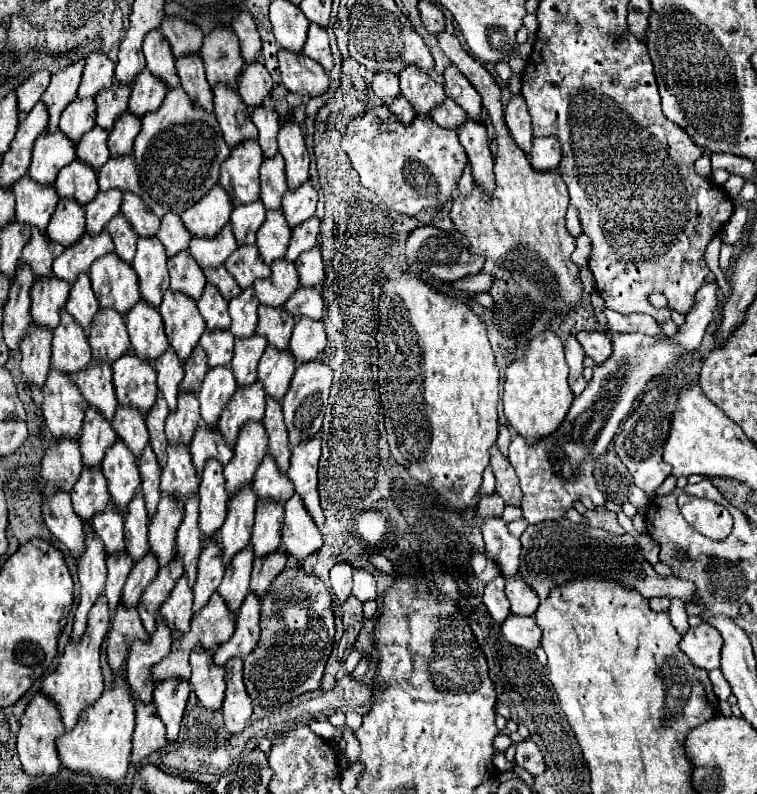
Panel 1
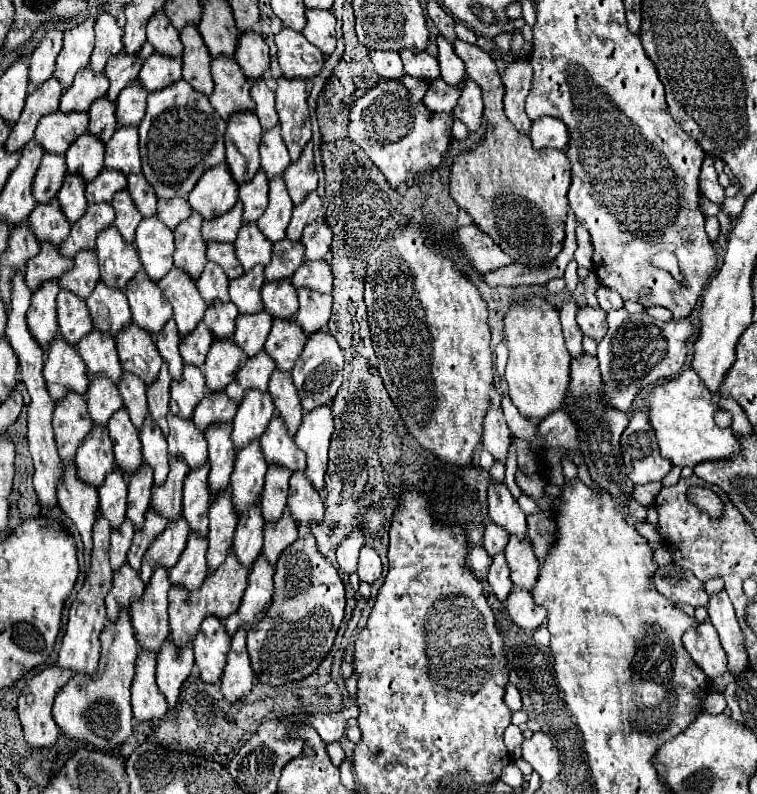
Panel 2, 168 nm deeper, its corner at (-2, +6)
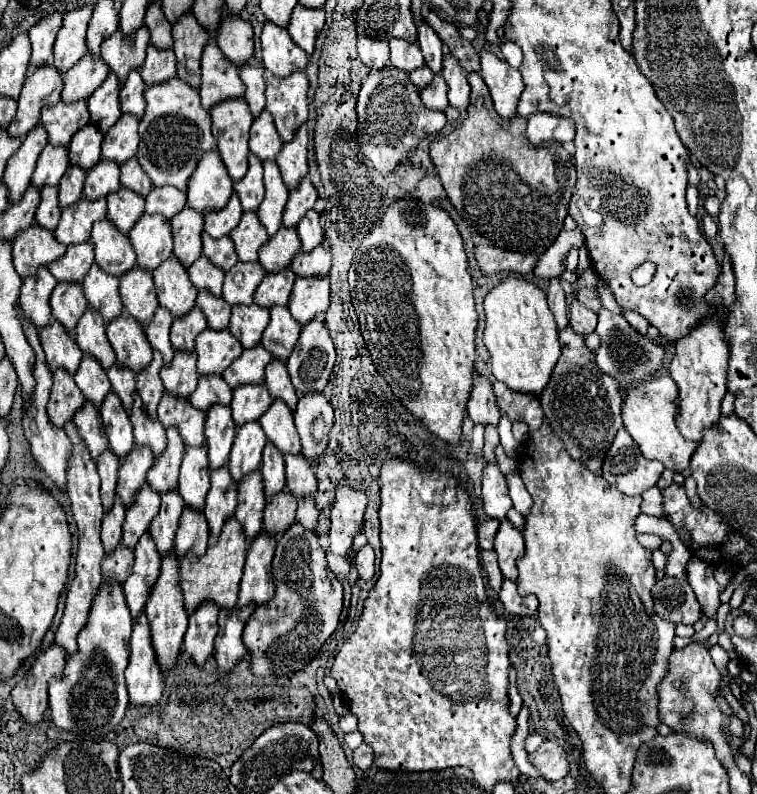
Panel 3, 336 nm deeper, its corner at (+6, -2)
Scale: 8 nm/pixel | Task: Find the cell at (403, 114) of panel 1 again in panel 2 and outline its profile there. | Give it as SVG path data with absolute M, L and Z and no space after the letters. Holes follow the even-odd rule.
M403 75L401 83L409 91L409 99L413 99L413 103L421 103L423 101L425 91L427 91L427 83L423 79L415 79L415 77Z

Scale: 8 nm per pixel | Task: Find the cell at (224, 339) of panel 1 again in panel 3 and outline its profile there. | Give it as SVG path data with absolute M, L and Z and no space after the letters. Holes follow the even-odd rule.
M199 291L197 305L203 309L211 329L227 329L229 327L231 307L229 307L229 303L225 303L223 297L209 295L209 291Z

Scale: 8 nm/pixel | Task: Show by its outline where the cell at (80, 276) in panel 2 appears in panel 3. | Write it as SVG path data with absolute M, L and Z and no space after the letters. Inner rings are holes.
M85 241L79 245L69 245L67 253L49 265L49 271L57 281L83 281L89 267L93 265L93 243Z

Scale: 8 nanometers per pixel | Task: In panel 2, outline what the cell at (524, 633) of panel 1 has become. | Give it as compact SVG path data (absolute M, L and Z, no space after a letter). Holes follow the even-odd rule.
M513 587L511 595L505 601L505 607L507 607L511 621L525 631L535 631L545 621L545 609L537 607L533 603L531 593L521 587Z

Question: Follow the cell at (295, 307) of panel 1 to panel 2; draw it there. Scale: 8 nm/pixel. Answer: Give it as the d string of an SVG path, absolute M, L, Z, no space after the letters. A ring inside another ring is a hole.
M305 261L291 277L291 283L295 289L309 287L321 293L331 293L331 281L333 281L333 275L327 261L311 261L311 263Z

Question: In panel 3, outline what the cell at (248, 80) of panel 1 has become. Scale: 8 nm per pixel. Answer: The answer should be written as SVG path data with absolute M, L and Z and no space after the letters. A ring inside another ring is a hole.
M225 15L217 29L217 45L227 59L243 65L253 55L253 27L241 15Z

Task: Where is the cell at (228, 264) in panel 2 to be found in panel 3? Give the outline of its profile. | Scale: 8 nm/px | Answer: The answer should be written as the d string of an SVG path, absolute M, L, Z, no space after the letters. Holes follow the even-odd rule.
M203 235L203 255L207 255L223 271L229 271L237 263L237 253L229 237L213 239L209 235Z

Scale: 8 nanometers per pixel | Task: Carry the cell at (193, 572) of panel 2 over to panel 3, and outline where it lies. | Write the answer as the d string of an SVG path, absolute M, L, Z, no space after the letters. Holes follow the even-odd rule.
M185 507L175 537L177 555L185 557L187 551L193 551L195 555L203 555L207 545L209 545L209 525L205 515L199 511L189 511Z

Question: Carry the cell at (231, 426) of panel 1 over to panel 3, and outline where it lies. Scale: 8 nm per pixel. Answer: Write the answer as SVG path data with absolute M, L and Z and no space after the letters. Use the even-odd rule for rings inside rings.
M257 343L251 349L245 349L241 353L241 357L237 357L223 373L223 379L231 385L245 385L245 383L261 383L265 377L265 367L269 363L269 359L273 359L269 355L269 351L265 351L265 347L261 347L261 343Z

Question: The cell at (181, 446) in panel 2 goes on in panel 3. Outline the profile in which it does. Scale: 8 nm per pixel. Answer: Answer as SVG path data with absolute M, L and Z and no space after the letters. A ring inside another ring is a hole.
M163 395L157 413L159 413L159 421L163 423L165 429L177 427L185 445L199 447L205 443L203 425L205 425L207 413L197 411L189 403L189 399L173 399L173 395Z

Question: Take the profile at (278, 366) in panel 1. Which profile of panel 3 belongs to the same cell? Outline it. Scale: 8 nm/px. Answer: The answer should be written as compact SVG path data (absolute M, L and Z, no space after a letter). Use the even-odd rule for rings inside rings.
M273 307L271 309L271 321L267 329L263 331L261 345L275 357L275 359L287 359L299 339L301 325L293 319L287 307Z

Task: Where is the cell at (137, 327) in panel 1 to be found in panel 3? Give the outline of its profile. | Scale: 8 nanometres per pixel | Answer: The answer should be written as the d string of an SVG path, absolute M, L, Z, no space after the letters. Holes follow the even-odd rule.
M133 267L119 279L121 279L119 291L125 311L133 315L137 321L141 321L143 325L149 323L159 307L151 271L145 271L143 267Z

